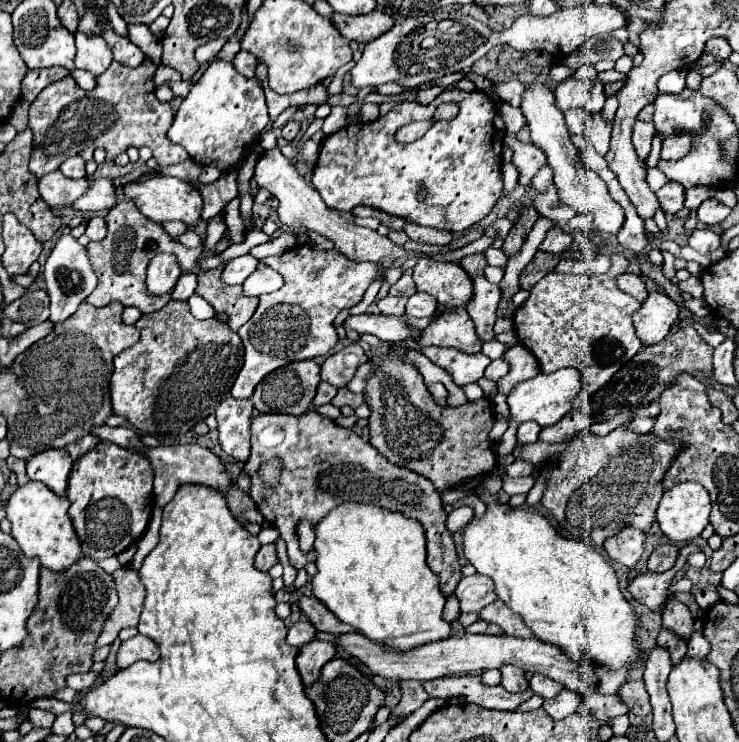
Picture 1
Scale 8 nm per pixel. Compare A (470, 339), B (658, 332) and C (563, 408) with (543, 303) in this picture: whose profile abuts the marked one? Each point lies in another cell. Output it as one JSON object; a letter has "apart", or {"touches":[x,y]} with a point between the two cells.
{"A":"apart","B":{"touches":[634,326]},"C":{"touches":[567,367]}}

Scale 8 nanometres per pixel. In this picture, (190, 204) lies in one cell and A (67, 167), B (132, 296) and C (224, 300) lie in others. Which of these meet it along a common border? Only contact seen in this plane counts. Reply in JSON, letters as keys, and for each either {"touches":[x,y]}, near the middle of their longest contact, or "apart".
{"A":"apart","B":{"touches":[144,214]},"C":"apart"}

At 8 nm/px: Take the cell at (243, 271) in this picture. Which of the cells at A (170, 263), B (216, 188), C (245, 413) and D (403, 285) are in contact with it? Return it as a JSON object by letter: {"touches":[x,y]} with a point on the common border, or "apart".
{"A":"apart","B":"apart","C":"apart","D":"apart"}

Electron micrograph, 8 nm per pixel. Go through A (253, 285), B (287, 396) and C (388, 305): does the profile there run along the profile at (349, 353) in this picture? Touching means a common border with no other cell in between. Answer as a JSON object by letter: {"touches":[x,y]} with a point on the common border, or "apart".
{"A":"apart","B":{"touches":[319,373]},"C":"apart"}

